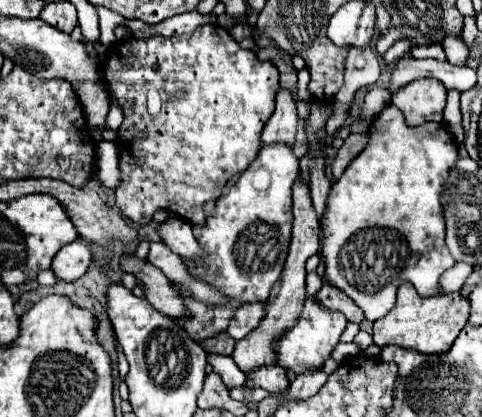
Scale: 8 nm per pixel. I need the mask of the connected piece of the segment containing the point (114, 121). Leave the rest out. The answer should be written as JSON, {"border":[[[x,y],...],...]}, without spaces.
{"border":[[[111,99],[111,111],[109,111],[109,117],[107,117],[107,127],[111,127],[111,129],[117,131],[119,125],[121,125],[121,121],[123,121],[123,113],[117,107],[117,101]]]}

